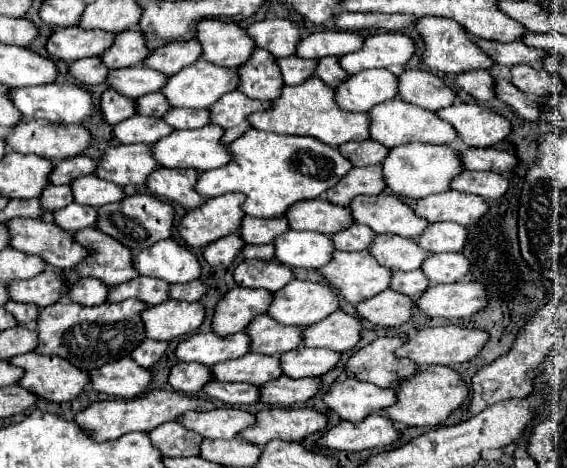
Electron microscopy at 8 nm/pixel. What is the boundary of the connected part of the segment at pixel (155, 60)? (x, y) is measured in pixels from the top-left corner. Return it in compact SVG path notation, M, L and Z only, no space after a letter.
M191 39L183 43L169 43L167 47L155 49L151 57L147 57L145 67L157 69L171 77L183 67L193 65L197 59L201 59L201 43L197 43L197 39Z

